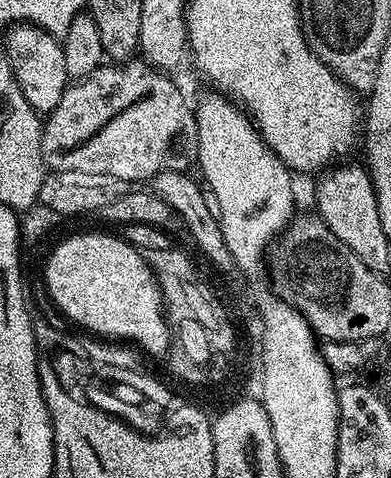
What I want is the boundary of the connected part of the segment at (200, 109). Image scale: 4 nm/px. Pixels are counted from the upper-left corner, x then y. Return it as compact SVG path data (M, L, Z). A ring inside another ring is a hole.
M209 94L198 104L195 104L197 118L197 159L196 167L205 168L205 180L208 191L219 198L219 210L223 212L221 233L223 242L227 242L227 250L241 260L241 268L249 268L250 274L257 272L258 264L267 256L267 249L277 237L289 227L289 221L294 219L293 212L293 179L294 173L261 139L257 125L249 118L244 108L233 103L227 96Z

